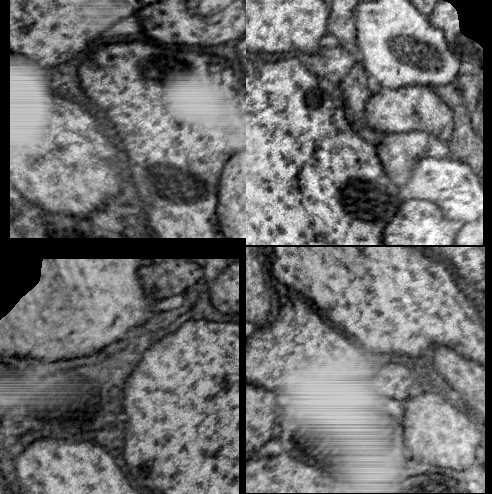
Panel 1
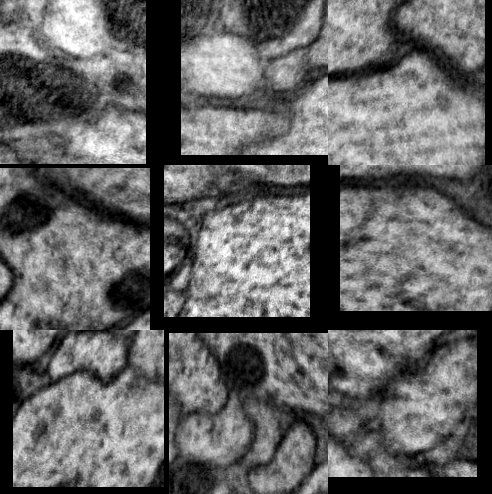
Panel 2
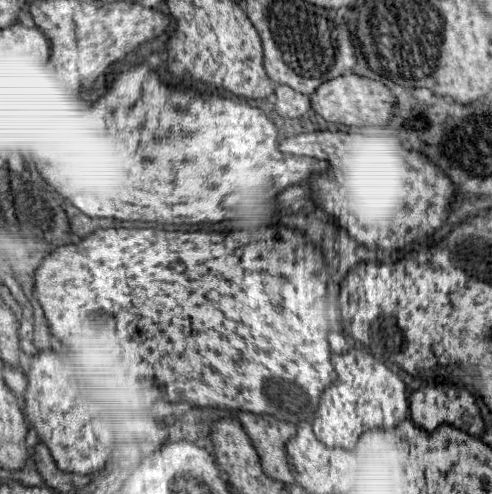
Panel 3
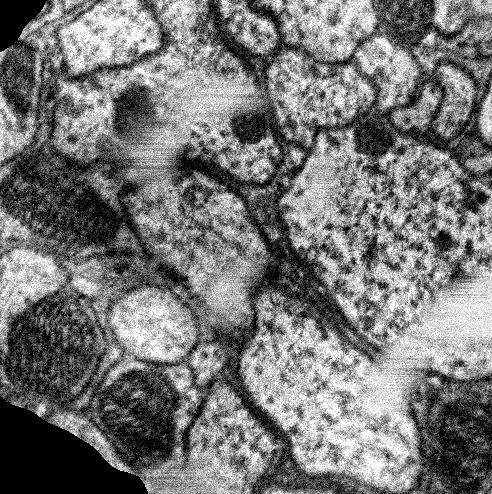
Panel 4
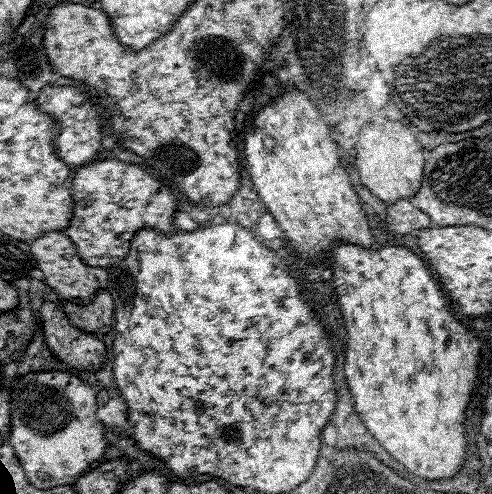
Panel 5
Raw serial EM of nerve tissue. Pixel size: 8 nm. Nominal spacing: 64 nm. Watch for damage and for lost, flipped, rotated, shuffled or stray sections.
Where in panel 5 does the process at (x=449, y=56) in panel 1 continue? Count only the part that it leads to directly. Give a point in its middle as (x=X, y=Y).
(x=54, y=427)

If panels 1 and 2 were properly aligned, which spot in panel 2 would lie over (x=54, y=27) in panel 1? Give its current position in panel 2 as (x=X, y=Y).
(x=220, y=243)

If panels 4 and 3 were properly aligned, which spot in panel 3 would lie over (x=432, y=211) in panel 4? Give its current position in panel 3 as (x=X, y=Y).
(x=166, y=341)

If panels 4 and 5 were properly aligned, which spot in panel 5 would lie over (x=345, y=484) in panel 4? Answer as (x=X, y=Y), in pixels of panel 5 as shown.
(x=468, y=406)

